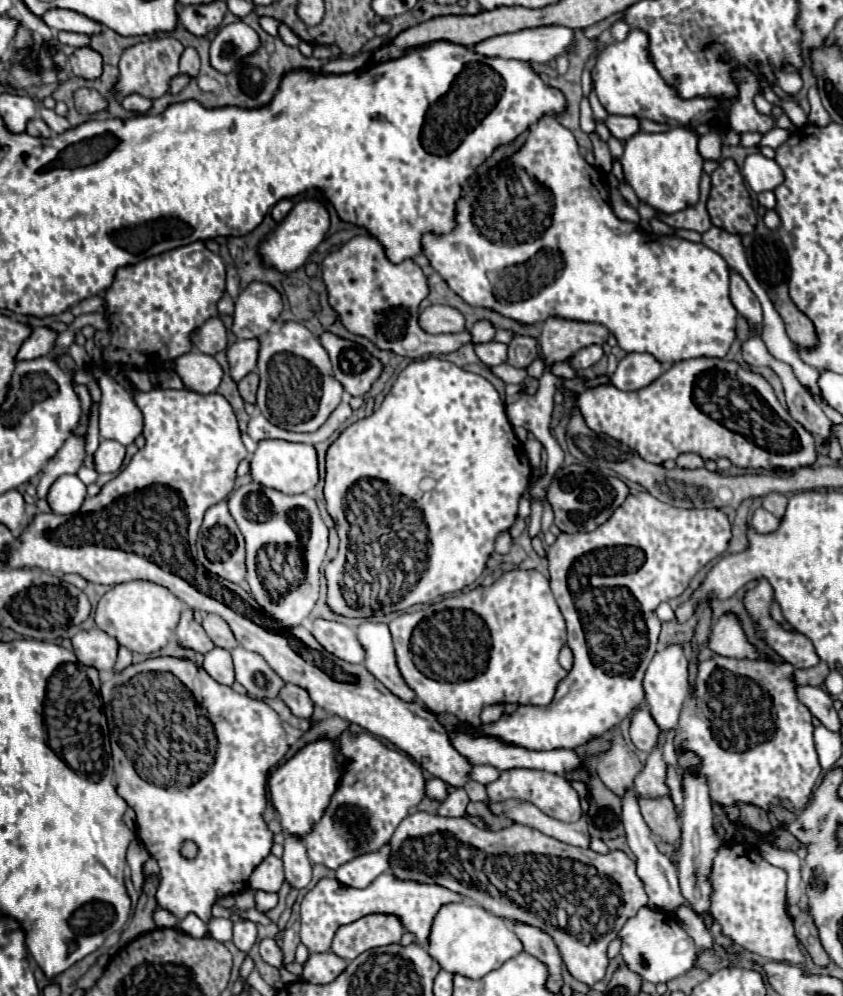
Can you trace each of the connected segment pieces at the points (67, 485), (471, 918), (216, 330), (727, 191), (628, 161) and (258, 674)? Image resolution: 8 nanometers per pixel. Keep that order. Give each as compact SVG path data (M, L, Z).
M62 475L62 479L54 481L54 487L48 491L48 505L52 513L58 515L72 515L80 509L82 501L86 499L86 485L78 479L78 475Z
M448 903L438 911L434 927L430 931L428 953L440 963L444 971L464 975L470 979L480 979L486 973L498 969L504 961L522 953L522 941L510 931L510 925L504 917L494 915L492 911L476 903Z
M220 317L208 319L198 329L198 335L194 335L194 345L196 345L196 351L206 353L206 355L216 355L220 351L226 351L228 335L226 335L226 327L222 319Z
M732 159L720 161L718 169L712 173L712 189L706 207L712 225L738 235L754 231L756 213L752 209L752 199Z
M708 125L696 129L676 127L664 133L636 133L624 143L622 167L624 177L636 191L638 199L662 213L678 213L698 203L700 177L702 177L702 155L698 153L698 139L708 133Z
M244 647L232 649L236 681L246 687L250 697L264 699L264 697L278 697L282 687L282 679L270 669L270 665L258 655Z

